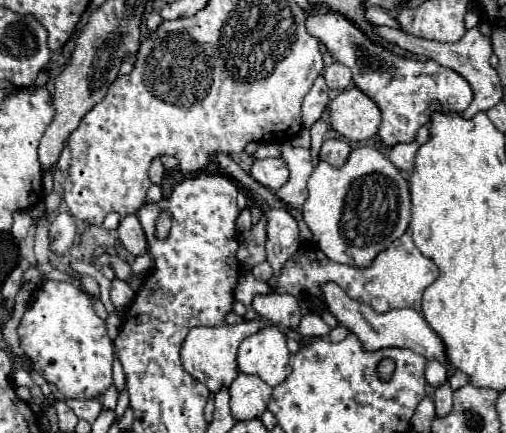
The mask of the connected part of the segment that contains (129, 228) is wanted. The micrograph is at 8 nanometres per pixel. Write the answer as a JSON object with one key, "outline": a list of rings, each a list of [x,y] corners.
{"outline":[[[137,215],[121,217],[117,233],[119,233],[119,241],[125,245],[125,249],[129,253],[133,253],[133,255],[147,253],[147,241],[145,241],[145,235],[143,235]]]}

